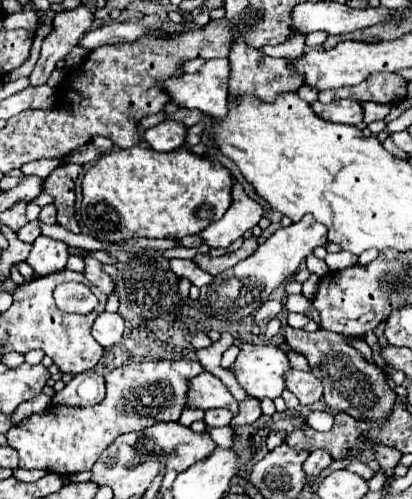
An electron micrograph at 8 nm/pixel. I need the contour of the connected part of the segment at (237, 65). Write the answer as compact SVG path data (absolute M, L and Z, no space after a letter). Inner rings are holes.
M236 30L234 36L236 36L236 40L234 40L230 56L228 56L230 64L232 64L230 92L228 92L230 104L234 104L242 96L252 96L252 98L258 98L262 102L272 102L278 94L296 92L302 86L302 78L288 70L288 62L284 58L270 58L270 56L258 52L256 48L244 44L240 38L240 30Z

